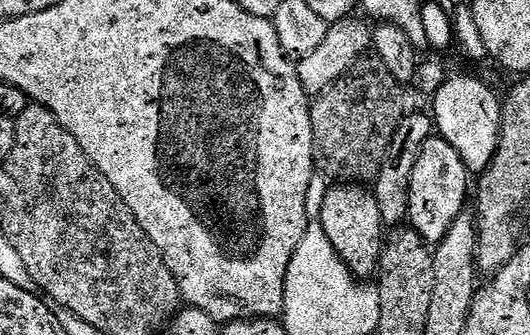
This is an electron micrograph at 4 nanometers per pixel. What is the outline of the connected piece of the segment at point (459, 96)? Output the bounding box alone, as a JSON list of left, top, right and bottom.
[431,76,501,169]

